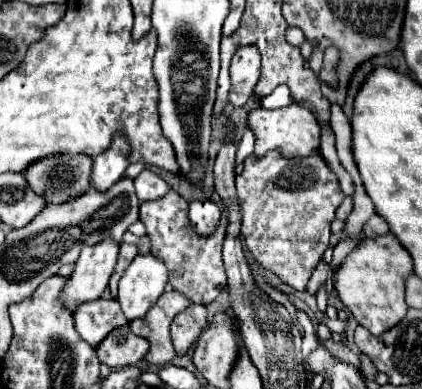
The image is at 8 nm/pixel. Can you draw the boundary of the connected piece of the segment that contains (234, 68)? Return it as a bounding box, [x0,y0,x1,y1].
[229,47,261,107]

